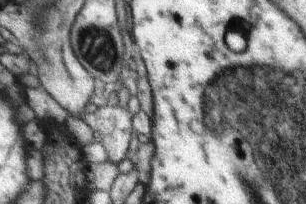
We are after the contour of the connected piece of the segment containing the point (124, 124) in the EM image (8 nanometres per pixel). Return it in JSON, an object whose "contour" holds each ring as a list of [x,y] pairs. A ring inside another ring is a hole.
{"contour":[[[98,106],[91,111],[85,109],[79,114],[79,118],[93,131],[94,139],[104,147],[108,162],[112,162],[115,166],[119,161],[125,158],[126,149],[128,147],[129,133],[131,127],[131,117],[127,110],[118,106]]]}

